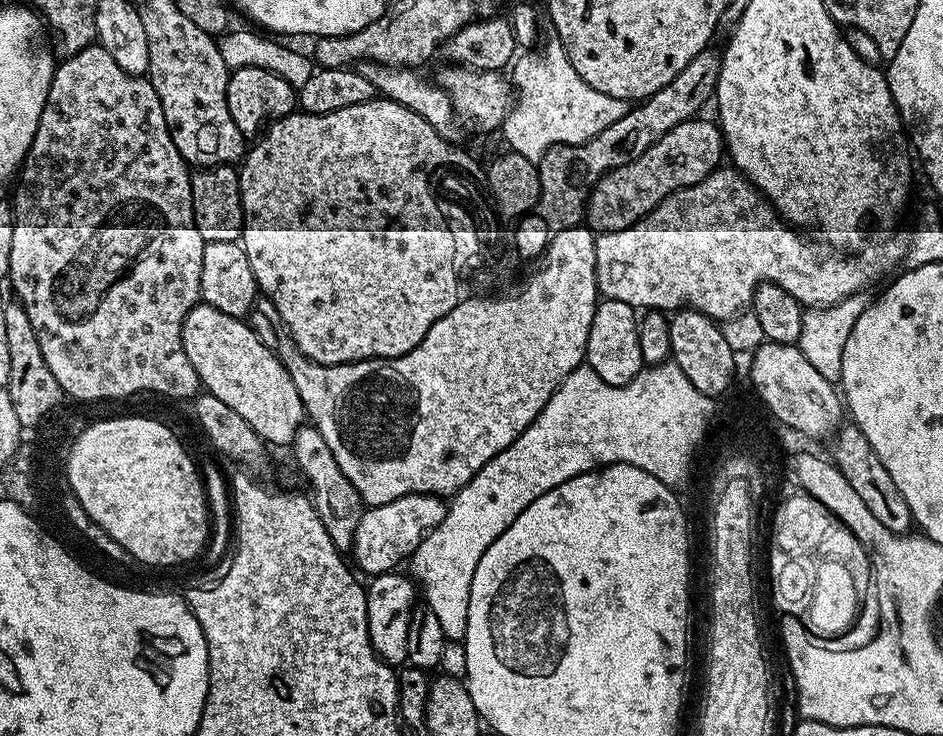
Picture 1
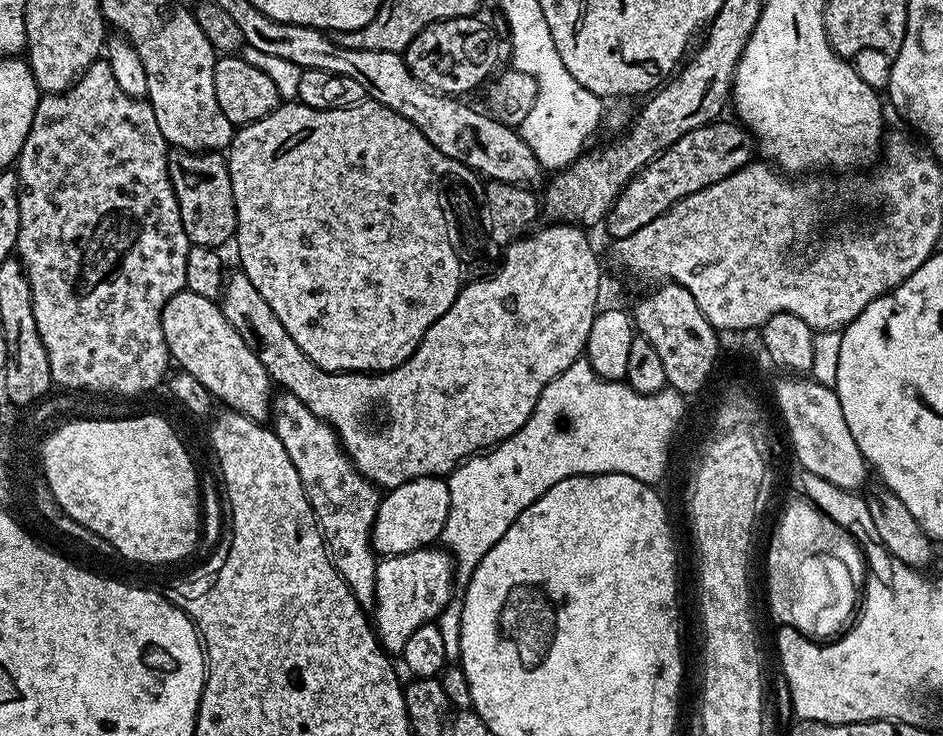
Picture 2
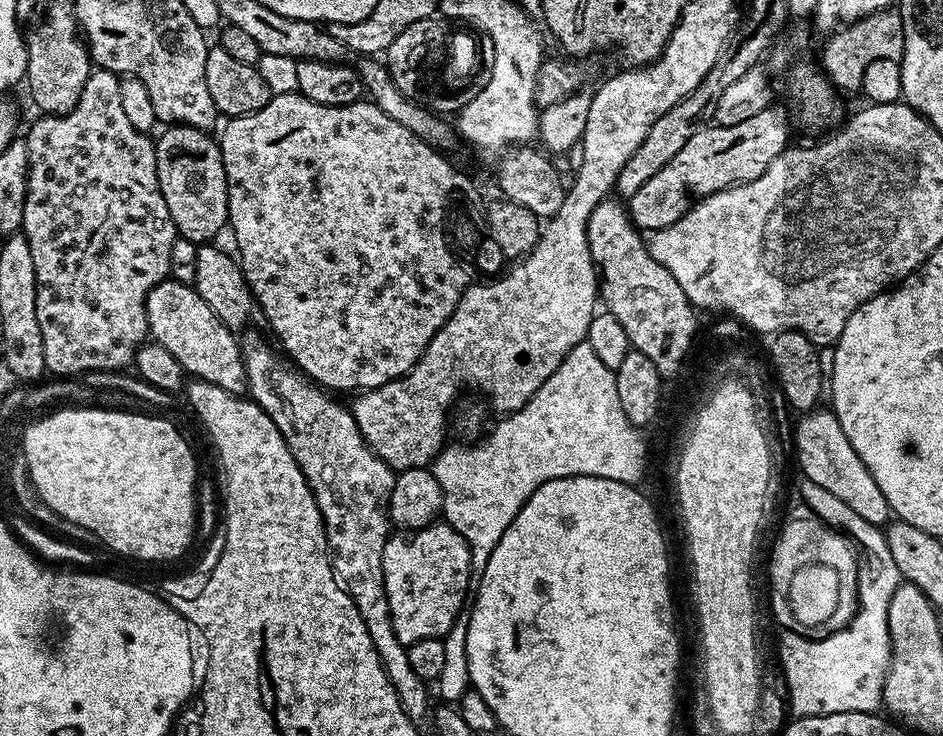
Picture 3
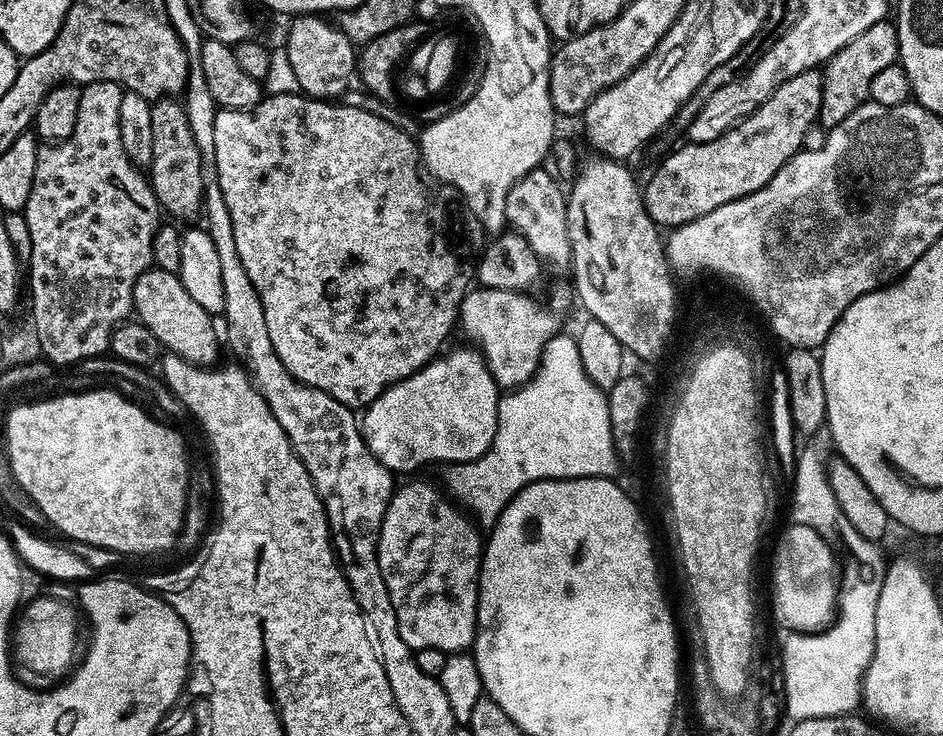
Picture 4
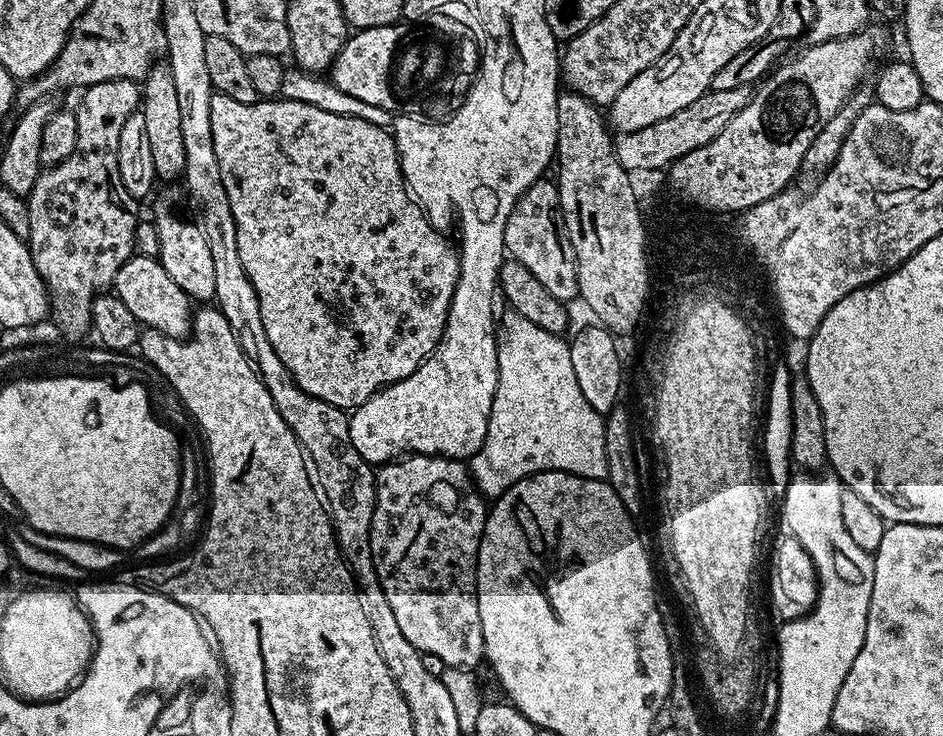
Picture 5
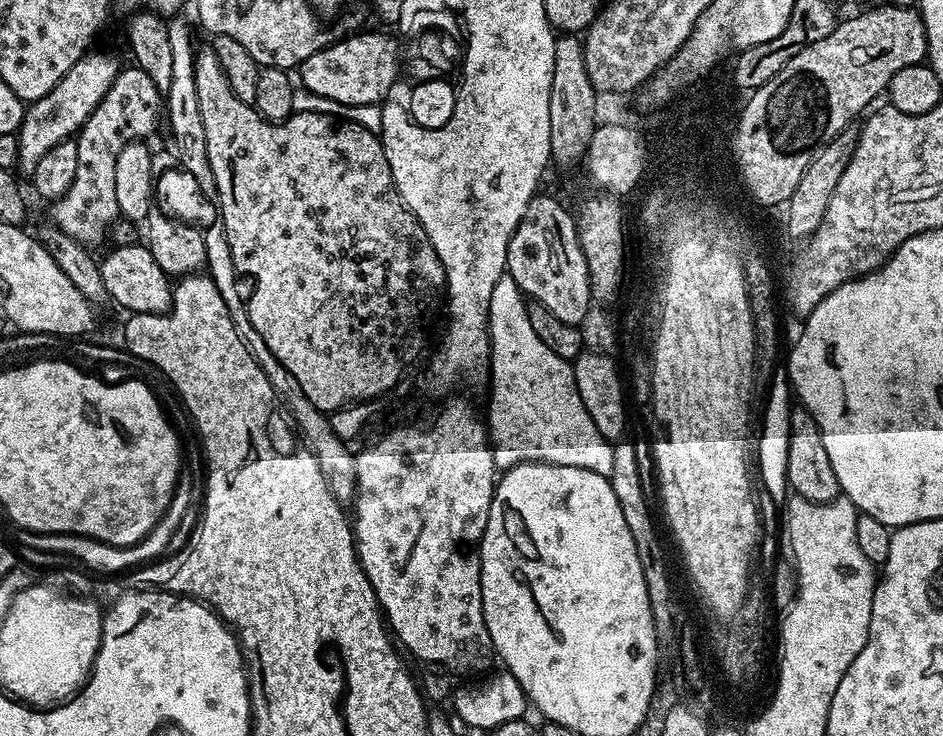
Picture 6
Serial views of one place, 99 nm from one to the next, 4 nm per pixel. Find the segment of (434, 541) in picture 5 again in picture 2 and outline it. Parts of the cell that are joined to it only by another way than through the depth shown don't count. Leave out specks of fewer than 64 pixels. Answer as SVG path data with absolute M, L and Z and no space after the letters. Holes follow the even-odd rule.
M436 546L419 548L406 554L383 557L376 566L374 631L380 647L389 654L403 653L406 638L418 626L439 621L442 610L454 599L454 561Z

